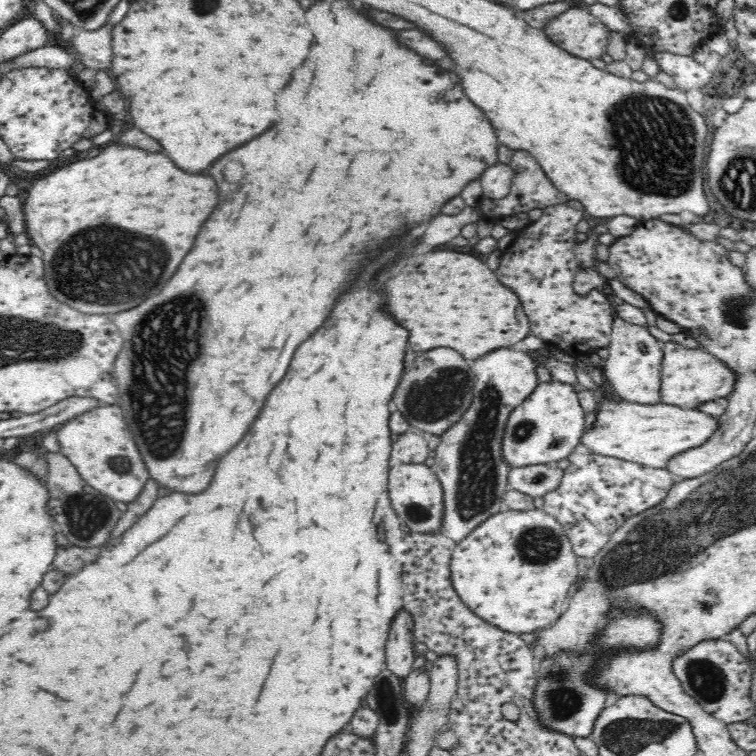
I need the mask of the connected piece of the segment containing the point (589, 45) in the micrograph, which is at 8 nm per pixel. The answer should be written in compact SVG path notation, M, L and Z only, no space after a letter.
M570 7L546 24L548 38L566 52L584 58L601 58L607 50L611 30L587 8Z

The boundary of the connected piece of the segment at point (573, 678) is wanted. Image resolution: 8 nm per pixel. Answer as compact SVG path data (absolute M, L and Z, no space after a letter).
M558 654L552 660L542 660L538 670L538 688L534 696L534 706L540 720L562 734L574 737L589 737L594 728L594 720L604 708L606 694L584 682L586 674L592 670L596 656L576 658L570 654Z

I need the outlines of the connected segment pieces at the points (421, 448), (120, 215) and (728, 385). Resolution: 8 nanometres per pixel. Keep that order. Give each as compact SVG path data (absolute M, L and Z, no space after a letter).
M405 432L394 442L390 464L422 464L429 458L431 448L427 441L414 432Z
M108 146L98 156L68 164L56 172L36 180L26 194L23 215L30 244L42 250L46 268L46 283L60 303L68 304L84 314L119 313L134 308L138 302L124 304L94 304L74 300L58 288L58 248L84 228L112 224L134 234L150 236L168 248L172 254L164 268L158 288L176 272L182 258L192 250L202 224L210 218L218 204L218 186L212 176L182 172L168 156L146 152L134 146Z
M676 342L663 344L664 358L661 364L661 397L662 403L684 408L695 409L704 402L727 398L733 390L736 373L716 356L700 350L684 348Z

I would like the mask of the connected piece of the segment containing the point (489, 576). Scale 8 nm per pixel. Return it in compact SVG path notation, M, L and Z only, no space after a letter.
M505 508L478 524L451 550L450 580L474 614L506 632L528 634L554 624L560 614L568 610L570 586L581 573L576 567L576 558L564 527L543 508L526 511Z

